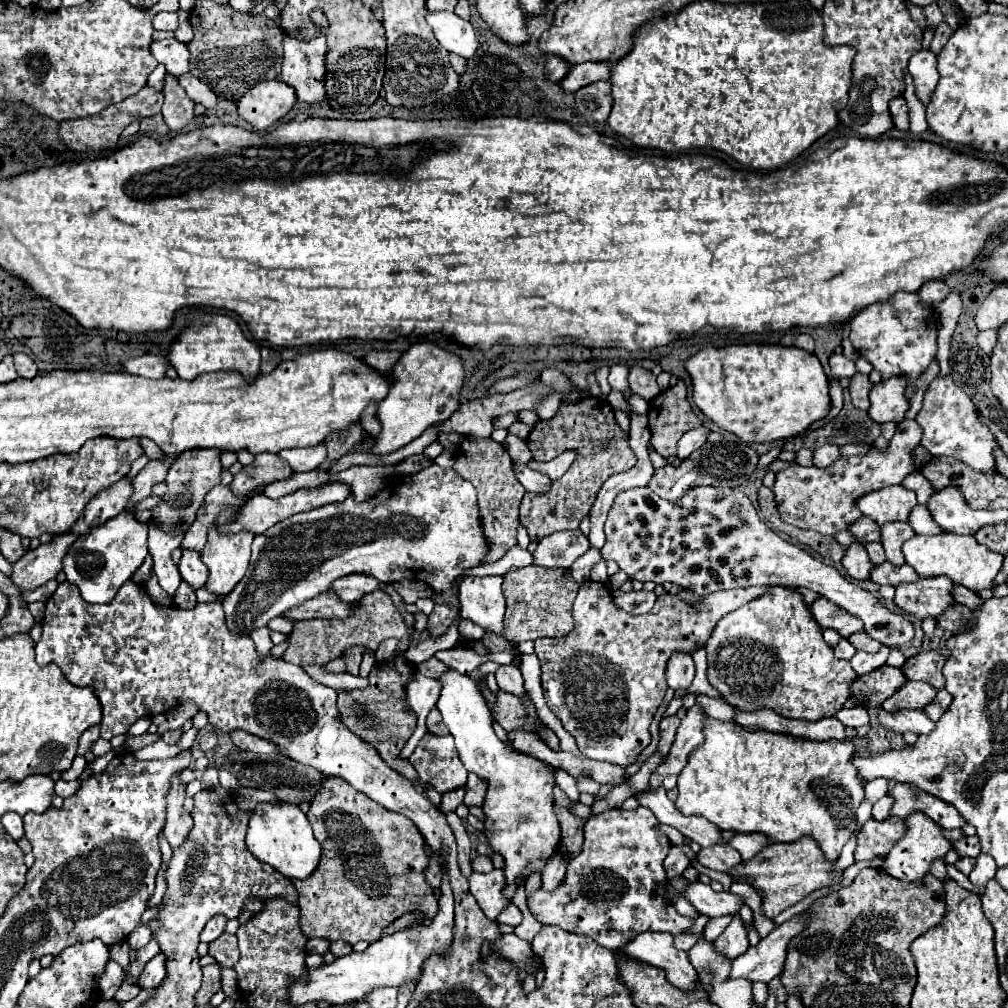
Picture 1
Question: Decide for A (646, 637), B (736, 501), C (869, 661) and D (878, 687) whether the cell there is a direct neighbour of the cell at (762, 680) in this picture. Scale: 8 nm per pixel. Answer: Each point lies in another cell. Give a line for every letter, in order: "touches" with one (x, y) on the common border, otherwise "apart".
A: touches (732, 611)
B: touches (783, 586)
C: touches (853, 669)
D: touches (851, 686)

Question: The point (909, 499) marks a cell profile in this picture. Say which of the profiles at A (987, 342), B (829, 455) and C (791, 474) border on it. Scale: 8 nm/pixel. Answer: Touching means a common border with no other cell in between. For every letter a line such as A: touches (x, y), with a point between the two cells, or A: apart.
A: apart
B: apart
C: touches (872, 491)

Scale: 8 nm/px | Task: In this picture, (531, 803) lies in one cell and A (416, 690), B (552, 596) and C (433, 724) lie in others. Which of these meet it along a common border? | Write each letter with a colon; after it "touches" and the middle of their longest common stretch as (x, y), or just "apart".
A: touches (440, 691)
B: apart
C: touches (442, 718)

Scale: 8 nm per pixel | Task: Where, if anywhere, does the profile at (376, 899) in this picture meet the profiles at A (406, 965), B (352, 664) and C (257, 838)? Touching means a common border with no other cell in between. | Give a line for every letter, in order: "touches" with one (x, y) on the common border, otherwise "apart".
A: touches (432, 917)
B: apart
C: touches (320, 846)

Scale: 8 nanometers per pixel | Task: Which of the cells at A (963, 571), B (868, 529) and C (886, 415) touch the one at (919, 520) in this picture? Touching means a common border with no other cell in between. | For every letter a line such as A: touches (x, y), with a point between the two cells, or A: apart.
A: touches (930, 534)
B: apart
C: apart

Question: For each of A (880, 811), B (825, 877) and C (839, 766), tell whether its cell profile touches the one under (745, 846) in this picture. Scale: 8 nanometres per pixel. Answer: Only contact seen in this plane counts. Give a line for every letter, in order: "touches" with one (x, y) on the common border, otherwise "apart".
A: apart
B: touches (755, 854)
C: touches (752, 833)

